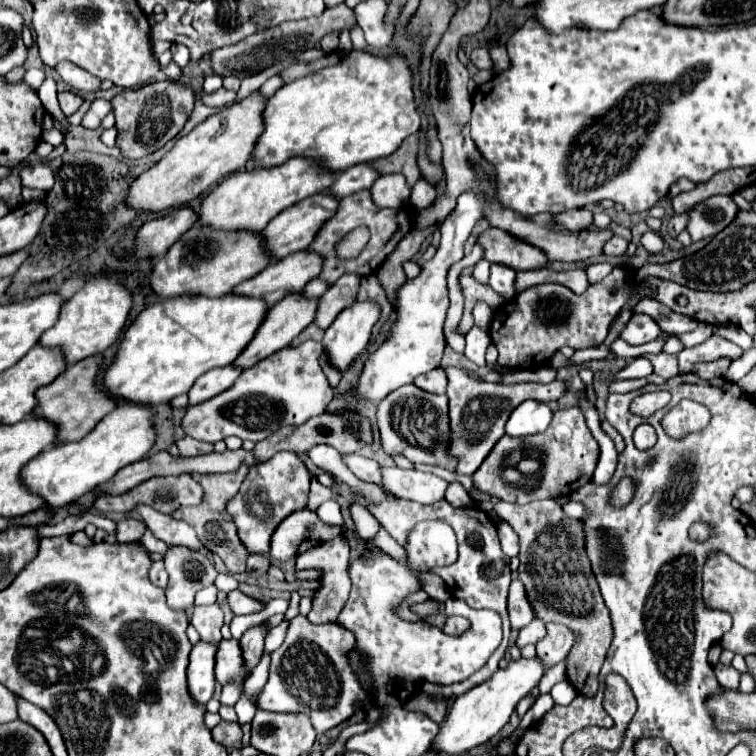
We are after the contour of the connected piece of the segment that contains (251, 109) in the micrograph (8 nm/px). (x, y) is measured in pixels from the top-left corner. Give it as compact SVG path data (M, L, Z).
M253 92L245 100L233 102L215 116L207 118L187 136L177 138L175 146L155 166L145 170L131 182L125 204L137 212L163 212L177 208L199 198L211 184L219 182L223 176L241 170L249 162L259 132L263 132L263 108L265 98L259 96L259 92Z

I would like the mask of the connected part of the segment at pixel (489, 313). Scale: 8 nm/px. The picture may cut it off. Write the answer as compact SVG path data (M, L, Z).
M477 304L473 308L473 318L475 318L475 326L481 330L489 330L491 320L493 320L493 310L487 304Z

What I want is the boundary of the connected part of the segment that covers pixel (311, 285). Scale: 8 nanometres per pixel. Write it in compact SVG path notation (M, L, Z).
M319 278L311 280L305 284L305 288L301 290L301 294L307 298L307 300L313 300L313 298L319 298L323 292L327 290L327 284L323 284Z

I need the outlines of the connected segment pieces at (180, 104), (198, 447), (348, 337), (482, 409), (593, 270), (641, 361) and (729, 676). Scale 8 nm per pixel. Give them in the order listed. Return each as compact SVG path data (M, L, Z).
M175 80L153 82L137 90L123 90L113 96L115 128L117 128L117 146L125 160L139 160L159 148L163 148L171 138L175 138L187 118L193 112L193 88Z
M185 436L185 438L177 440L177 448L179 448L181 456L197 456L197 454L209 454L213 450L213 444L199 442L199 440Z
M355 302L335 318L323 336L325 354L335 370L345 372L349 368L355 356L367 346L377 320L379 306L373 302Z
M445 368L449 384L447 384L447 398L449 398L449 426L451 426L451 442L447 448L447 456L457 460L453 474L457 476L471 476L479 464L485 460L487 452L495 446L495 442L505 434L505 422L513 408L517 408L527 398L549 402L557 400L567 386L559 380L551 384L537 384L537 382L521 382L521 384L491 384L491 382L475 382L467 378L459 368Z
M597 262L597 264L589 264L589 266L585 268L589 284L597 284L599 280L603 280L603 278L607 276L607 272L611 272L611 268L613 268L613 266L611 266L609 262Z
M635 358L629 366L625 366L623 370L619 370L613 380L623 380L623 378L645 378L653 372L653 366L649 360L645 358Z
M717 664L715 666L715 676L717 676L719 684L725 686L725 688L739 688L739 672L733 666Z

